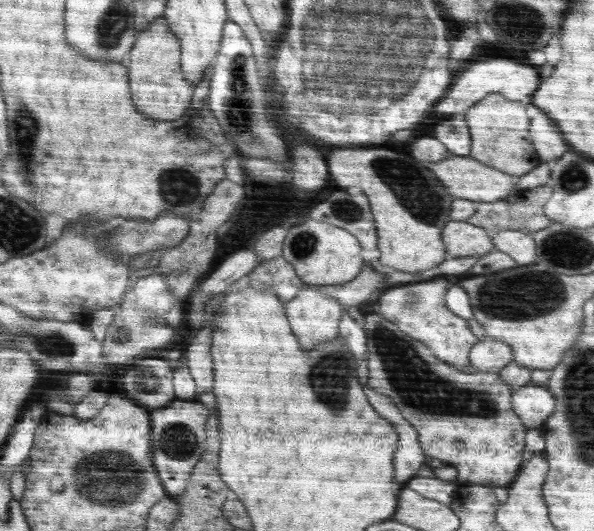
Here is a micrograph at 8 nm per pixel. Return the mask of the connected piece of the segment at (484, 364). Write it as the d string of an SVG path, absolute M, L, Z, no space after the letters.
M484 338L470 349L470 372L500 372L512 362L512 348L500 340Z

